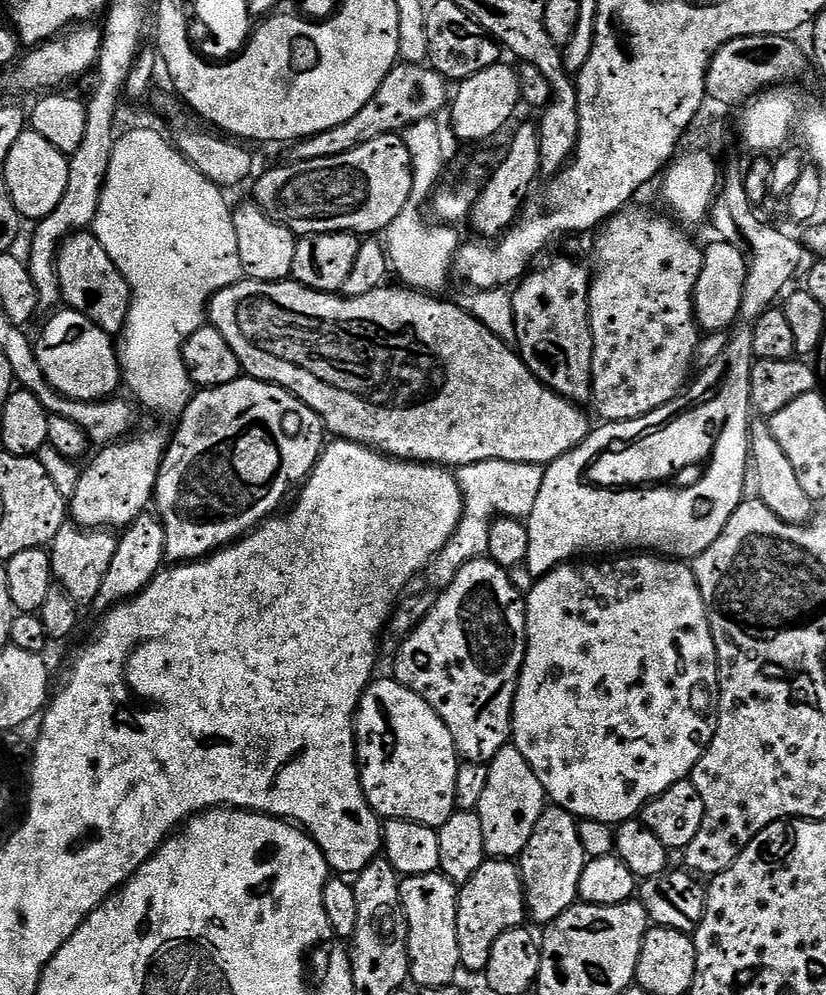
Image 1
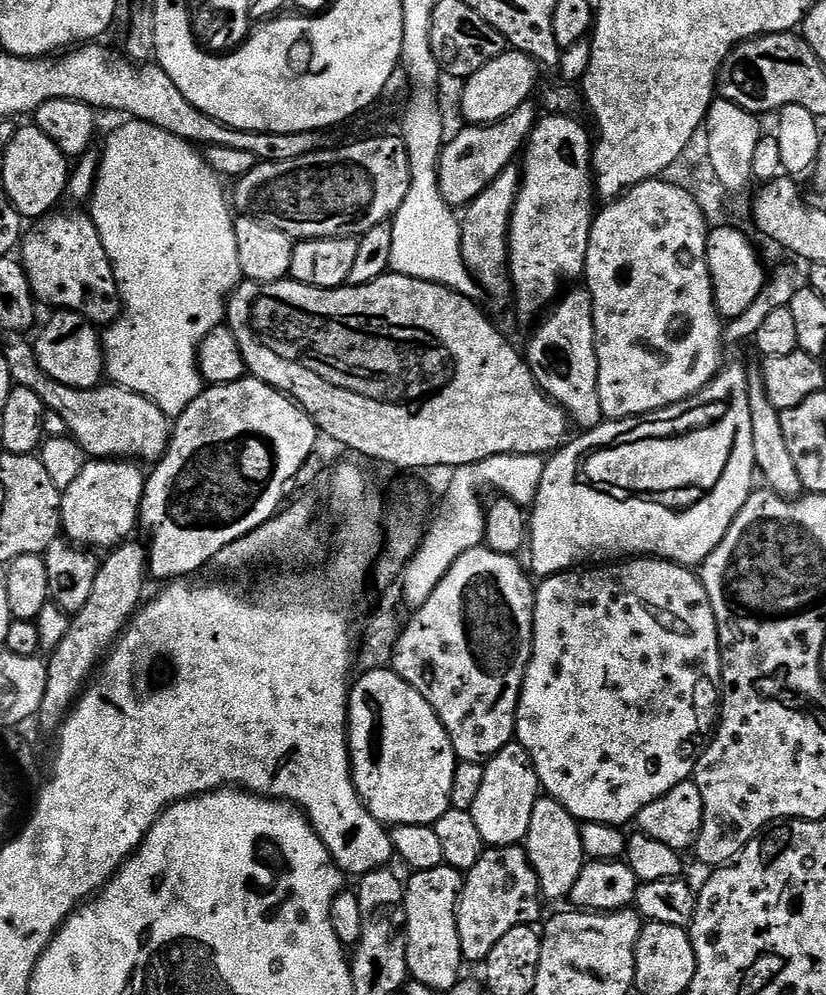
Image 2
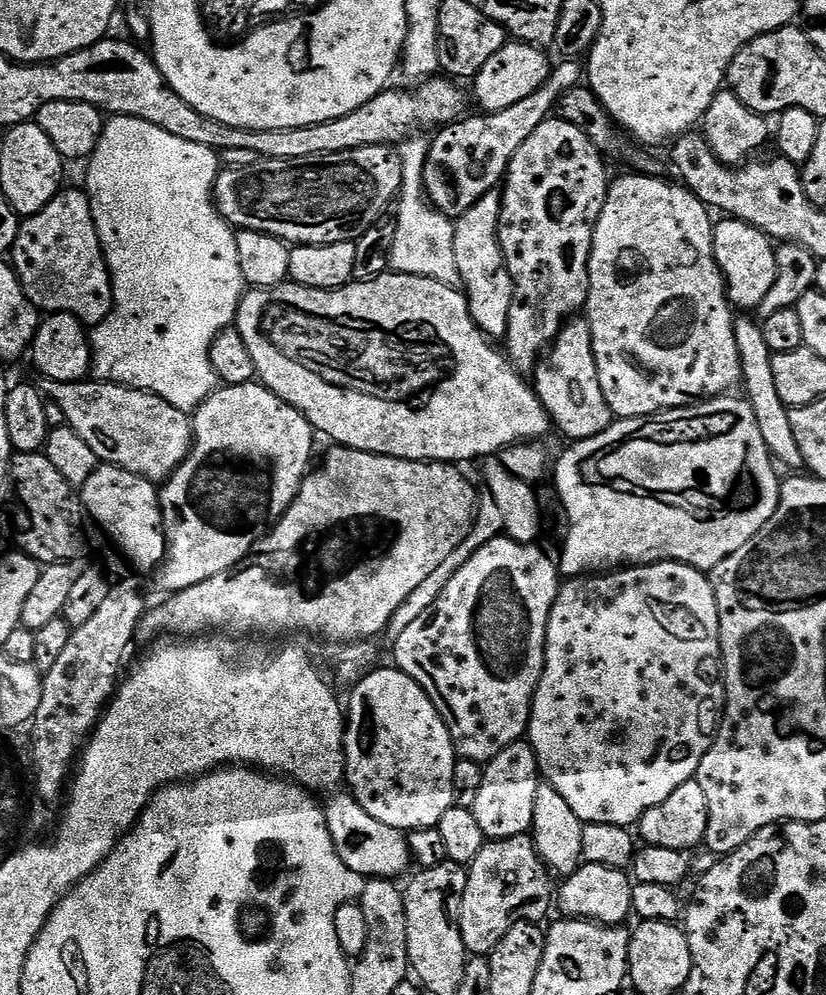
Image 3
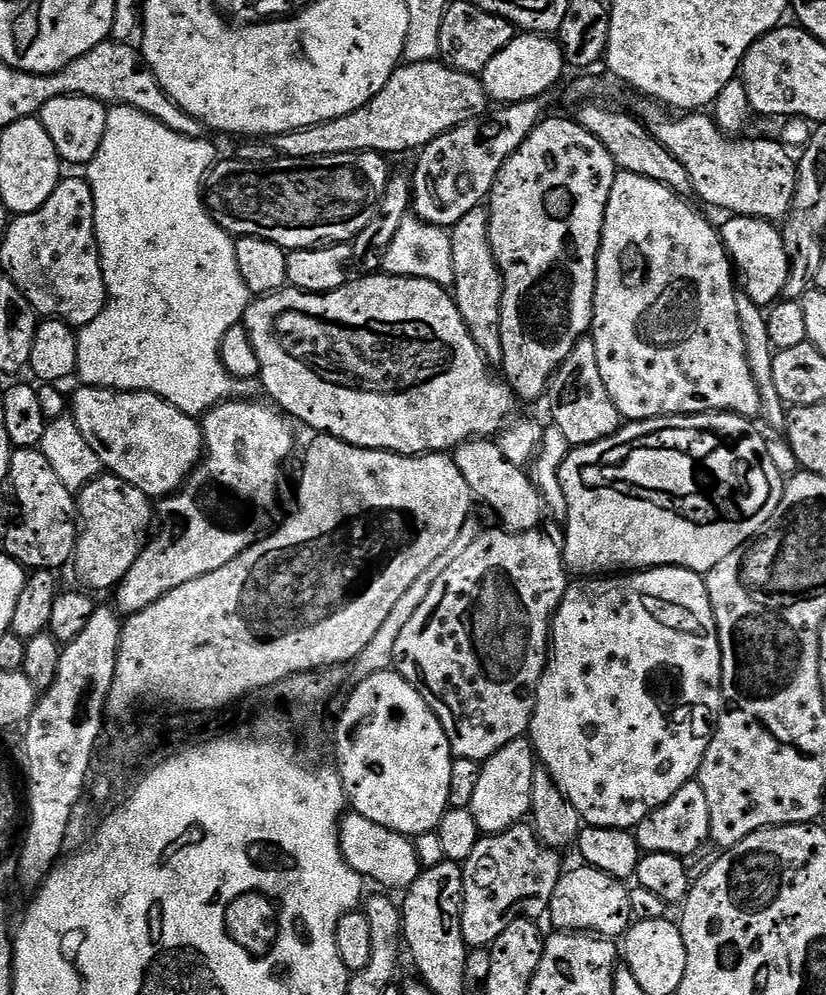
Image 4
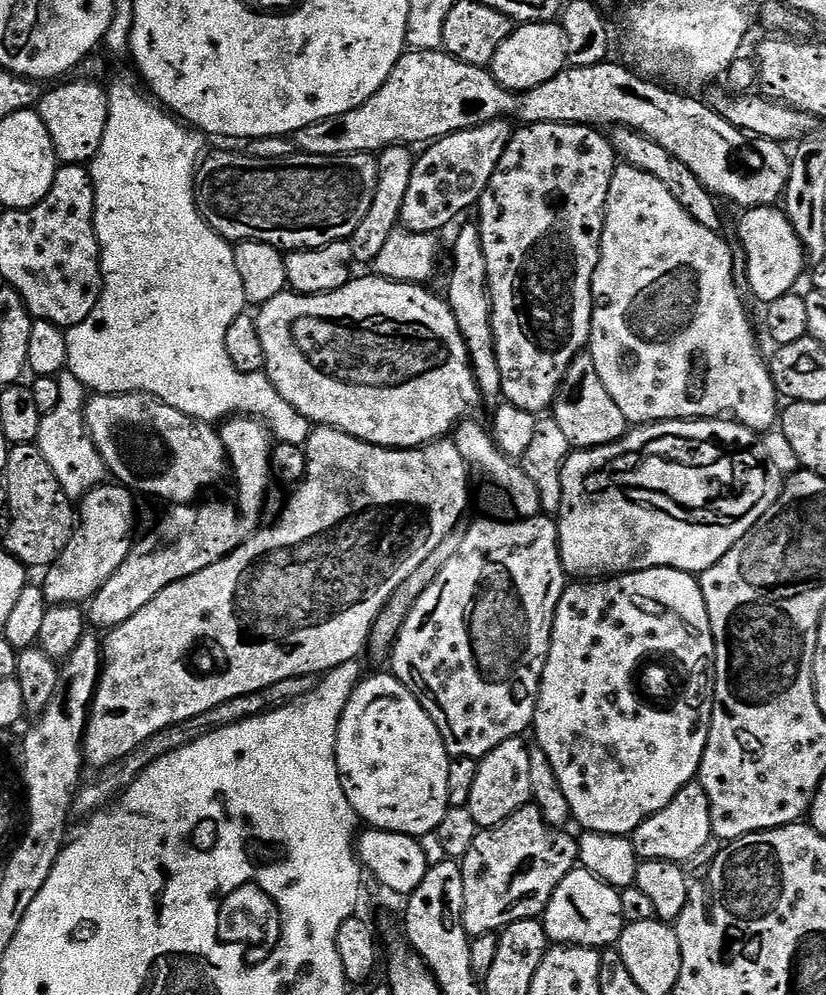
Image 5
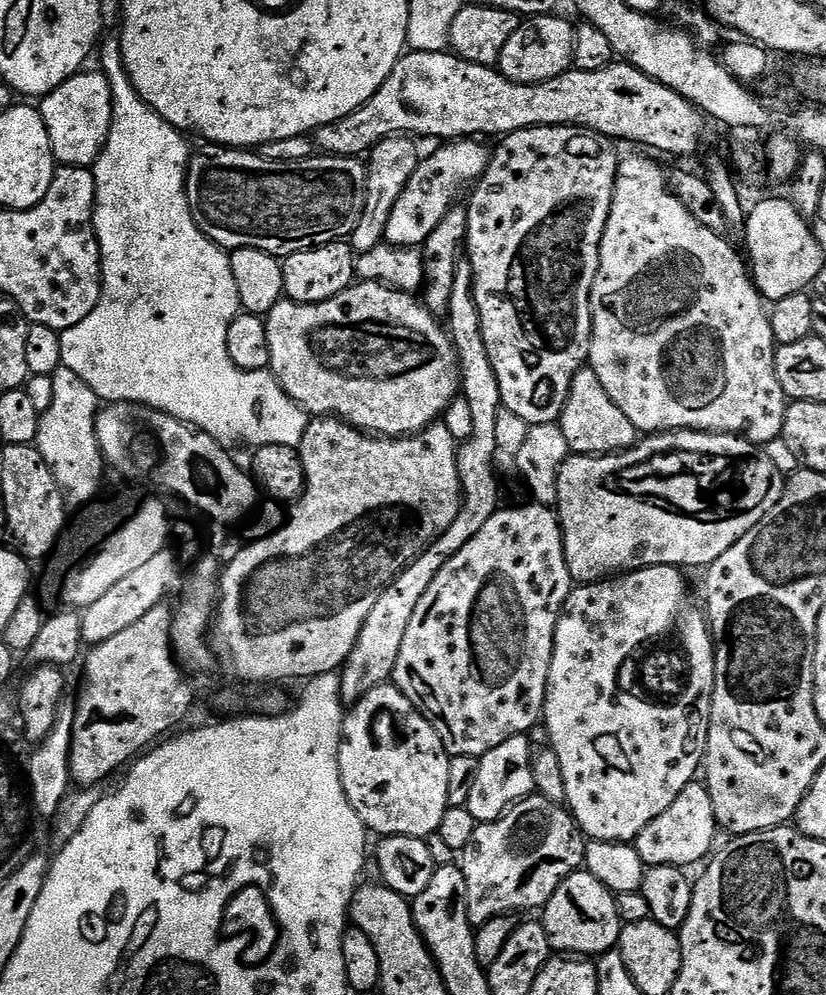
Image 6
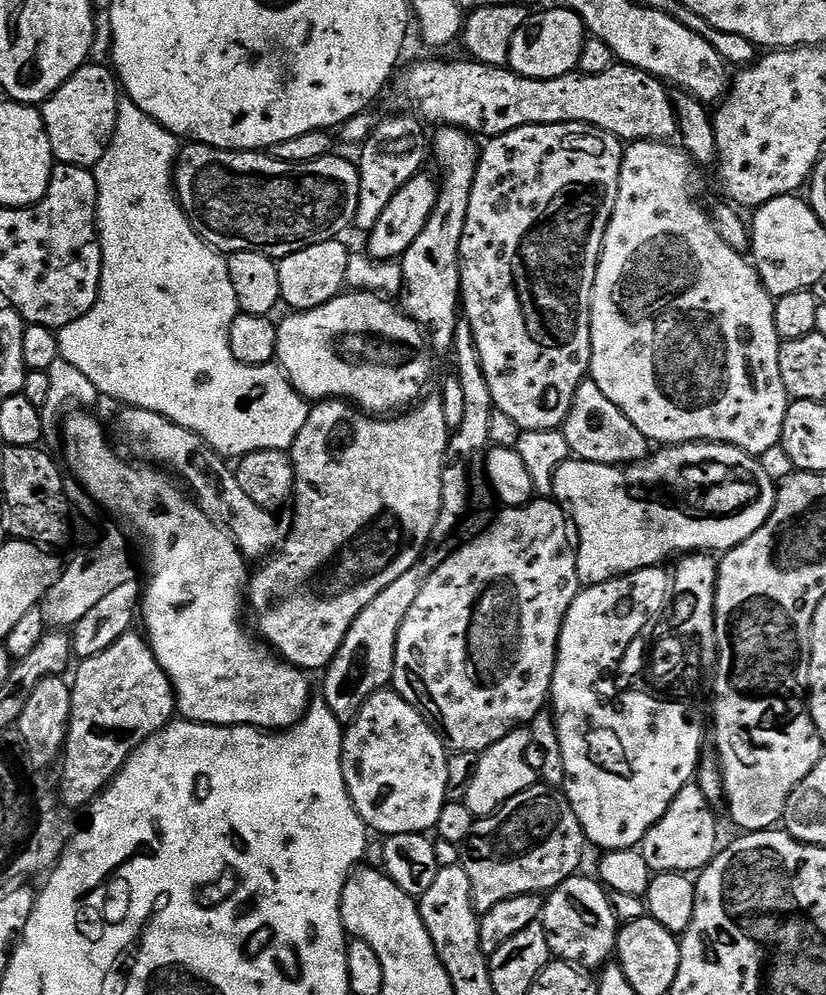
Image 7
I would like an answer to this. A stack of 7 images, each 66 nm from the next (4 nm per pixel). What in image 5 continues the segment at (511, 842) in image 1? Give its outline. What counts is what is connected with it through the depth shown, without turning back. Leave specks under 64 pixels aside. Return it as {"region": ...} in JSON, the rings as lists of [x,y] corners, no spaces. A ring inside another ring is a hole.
{"region":[[[523,739],[502,742],[490,754],[478,763],[478,778],[474,778],[474,790],[470,790],[470,798],[466,807],[474,814],[474,822],[480,828],[493,828],[502,823],[510,814],[524,808],[532,800],[530,786],[530,754],[529,745]]]}

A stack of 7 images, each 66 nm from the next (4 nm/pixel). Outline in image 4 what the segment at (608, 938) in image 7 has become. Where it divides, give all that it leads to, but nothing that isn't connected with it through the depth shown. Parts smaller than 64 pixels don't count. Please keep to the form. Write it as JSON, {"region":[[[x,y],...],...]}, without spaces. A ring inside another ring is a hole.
{"region":[[[579,866],[561,875],[558,886],[554,886],[554,898],[546,913],[552,919],[552,928],[562,932],[587,932],[605,938],[620,938],[628,931],[634,917],[630,910],[629,885],[616,880],[602,870]]]}

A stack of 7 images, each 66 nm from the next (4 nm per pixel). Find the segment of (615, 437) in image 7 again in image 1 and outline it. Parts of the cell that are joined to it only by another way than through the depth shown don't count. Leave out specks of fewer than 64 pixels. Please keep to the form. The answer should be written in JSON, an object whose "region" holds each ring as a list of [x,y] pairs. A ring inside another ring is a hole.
{"region":[[[560,256],[545,268],[529,271],[512,292],[516,343],[524,365],[547,388],[577,406],[592,399],[592,327],[588,309],[590,272]]]}

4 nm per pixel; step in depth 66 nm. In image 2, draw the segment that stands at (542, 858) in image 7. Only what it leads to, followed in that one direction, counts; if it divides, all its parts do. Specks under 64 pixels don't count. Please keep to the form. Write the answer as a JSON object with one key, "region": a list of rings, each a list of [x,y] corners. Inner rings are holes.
{"region":[[[523,847],[485,850],[464,876],[464,887],[456,901],[458,942],[465,961],[469,965],[487,961],[490,950],[494,950],[514,926],[535,925],[540,916],[540,904],[540,883]]]}

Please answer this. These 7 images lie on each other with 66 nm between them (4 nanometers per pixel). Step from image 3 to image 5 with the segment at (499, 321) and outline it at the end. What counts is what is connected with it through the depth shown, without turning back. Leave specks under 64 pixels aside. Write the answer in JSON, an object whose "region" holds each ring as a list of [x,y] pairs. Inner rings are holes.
{"region":[[[475,223],[466,225],[452,244],[452,277],[448,280],[446,299],[454,314],[454,322],[458,322],[458,330],[462,330],[470,366],[474,370],[474,378],[480,391],[480,399],[485,405],[499,405],[504,395],[502,373],[498,371],[498,354],[494,346],[492,303],[488,293],[486,262],[482,254],[480,229]]]}

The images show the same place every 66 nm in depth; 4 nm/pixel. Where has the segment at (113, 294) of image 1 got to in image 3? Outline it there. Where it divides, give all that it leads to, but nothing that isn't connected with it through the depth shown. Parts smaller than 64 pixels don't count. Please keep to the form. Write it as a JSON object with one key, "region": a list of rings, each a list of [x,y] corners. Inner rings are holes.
{"region":[[[65,187],[63,190],[57,192],[55,198],[43,210],[27,217],[21,223],[20,229],[18,230],[18,238],[14,242],[10,253],[10,263],[12,269],[16,271],[18,278],[22,282],[22,290],[26,294],[26,298],[30,298],[30,302],[34,302],[34,306],[39,308],[41,313],[65,312],[71,316],[77,316],[81,324],[85,326],[95,326],[104,321],[112,312],[112,275],[108,273],[108,264],[104,260],[104,251],[98,238],[98,230],[96,229],[94,214],[92,213],[92,200],[88,196],[87,191],[80,189],[79,192],[76,188],[67,188]]]}

